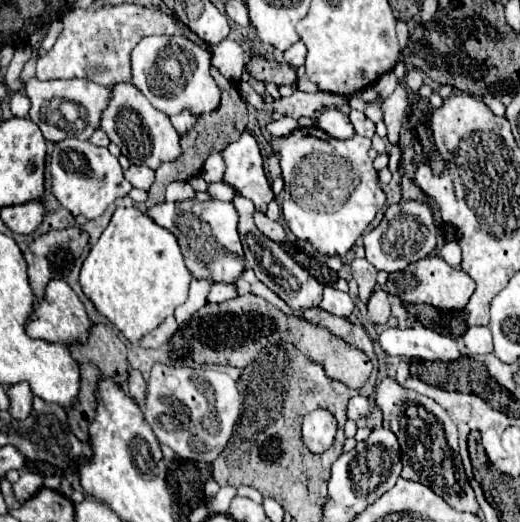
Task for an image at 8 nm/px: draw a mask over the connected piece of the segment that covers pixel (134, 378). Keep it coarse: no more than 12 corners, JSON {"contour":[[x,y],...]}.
{"contour":[[131,370],[125,382],[127,396],[139,406],[147,396],[141,372]]}

